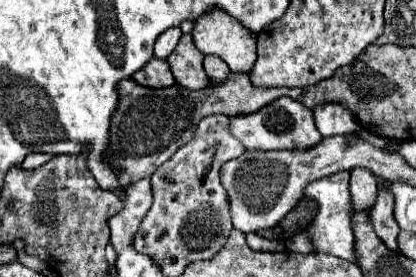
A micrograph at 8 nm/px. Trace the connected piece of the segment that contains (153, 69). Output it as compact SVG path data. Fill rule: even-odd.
M152 58L132 78L136 82L140 82L142 86L150 86L150 88L166 88L166 86L174 84L174 76L172 76L170 66L166 64L166 60L160 60L160 58Z

